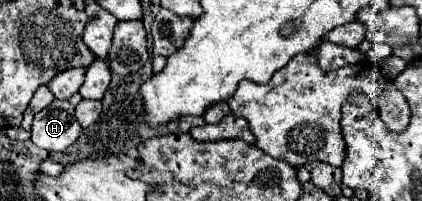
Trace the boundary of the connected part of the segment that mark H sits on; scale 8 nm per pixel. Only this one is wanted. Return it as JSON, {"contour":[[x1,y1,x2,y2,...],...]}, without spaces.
{"contour":[[53,100,47,108,35,114,31,142,47,152,63,152,81,132,81,124,75,120,73,112,75,108,69,102]]}

